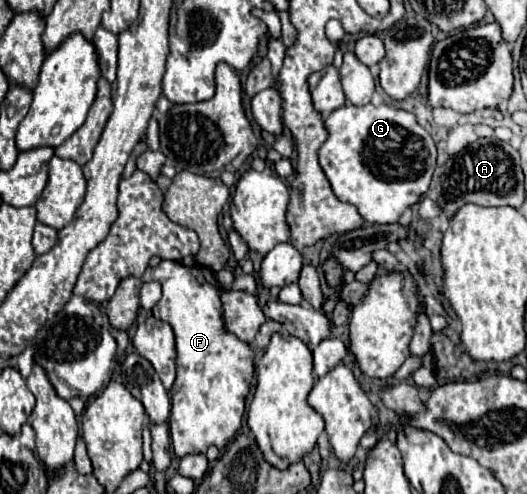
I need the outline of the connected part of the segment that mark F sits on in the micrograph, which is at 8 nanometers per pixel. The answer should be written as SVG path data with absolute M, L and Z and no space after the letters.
M161 260L157 268L147 268L141 280L161 282L163 296L153 308L153 316L169 322L177 338L177 378L171 388L169 416L175 456L205 454L209 446L223 450L241 430L245 398L253 382L253 348L225 330L221 286L211 268Z

